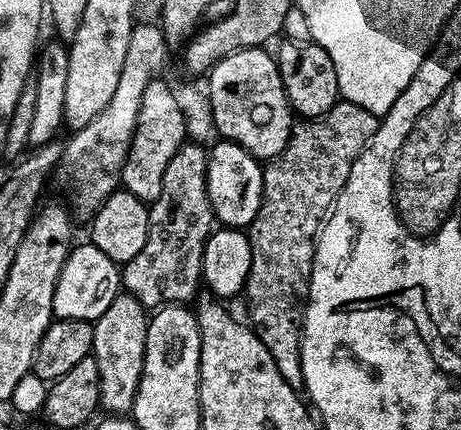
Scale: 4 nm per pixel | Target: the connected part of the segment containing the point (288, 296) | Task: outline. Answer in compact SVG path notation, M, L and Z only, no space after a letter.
M346 101L334 103L329 109L329 113L325 113L316 119L303 119L302 121L296 122L291 128L291 139L285 145L285 149L276 159L270 160L270 162L263 167L263 200L259 206L257 217L251 222L249 228L249 238L251 241L251 272L247 278L247 286L245 288L245 296L247 295L247 311L251 314L249 323L255 332L255 336L263 342L265 349L269 349L269 353L281 373L281 377L285 377L287 384L296 389L303 387L303 370L301 369L301 353L299 352L301 320L304 308L304 304L301 302L301 288L304 286L305 280L311 274L311 263L315 259L315 240L319 234L320 227L323 226L323 220L327 218L331 208L334 207L335 199L341 193L341 189L345 185L345 181L349 177L349 173L353 169L357 157L367 148L367 142L377 133L379 121L380 116L369 113L365 109L361 109L361 105L353 105Z

